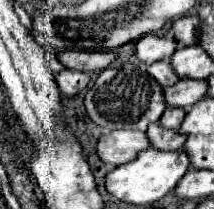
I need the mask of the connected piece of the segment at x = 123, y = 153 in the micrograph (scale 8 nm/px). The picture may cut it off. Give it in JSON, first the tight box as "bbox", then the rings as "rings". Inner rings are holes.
{"bbox":[97,131,149,167],"rings":[[[111,131],[97,141],[97,155],[103,163],[113,167],[133,161],[139,151],[149,147],[147,135],[141,131]]]}

